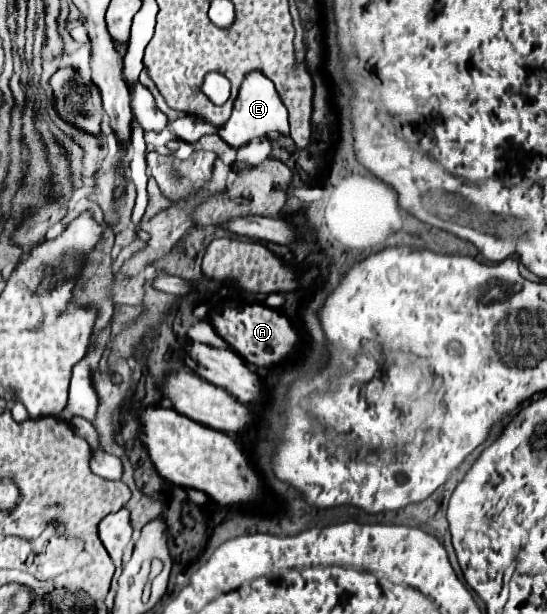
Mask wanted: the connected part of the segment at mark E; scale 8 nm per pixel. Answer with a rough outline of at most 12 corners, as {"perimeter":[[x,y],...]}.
{"perimeter":[[250,71],[218,135],[242,147],[266,133],[288,135],[274,83]]}

